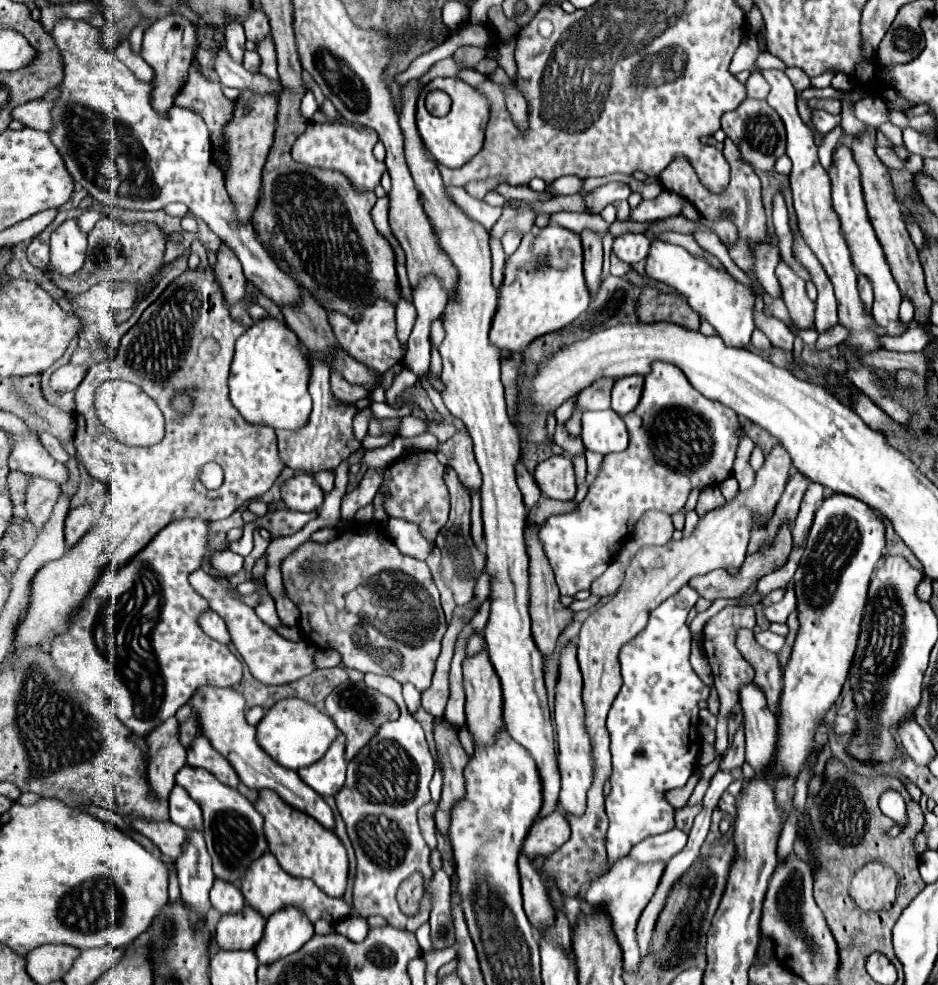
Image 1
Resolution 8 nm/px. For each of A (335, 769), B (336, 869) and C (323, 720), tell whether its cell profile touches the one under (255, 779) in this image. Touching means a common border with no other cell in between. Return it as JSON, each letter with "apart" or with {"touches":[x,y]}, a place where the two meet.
{"A":{"touches":[309,785]},"B":{"touches":[296,808]},"C":{"touches":[269,755]}}

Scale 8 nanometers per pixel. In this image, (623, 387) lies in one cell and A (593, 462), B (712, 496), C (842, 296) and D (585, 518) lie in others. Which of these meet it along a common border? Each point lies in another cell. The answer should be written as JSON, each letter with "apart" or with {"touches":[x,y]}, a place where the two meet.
{"A":"apart","B":"apart","C":"apart","D":{"touches":[639,399]}}

